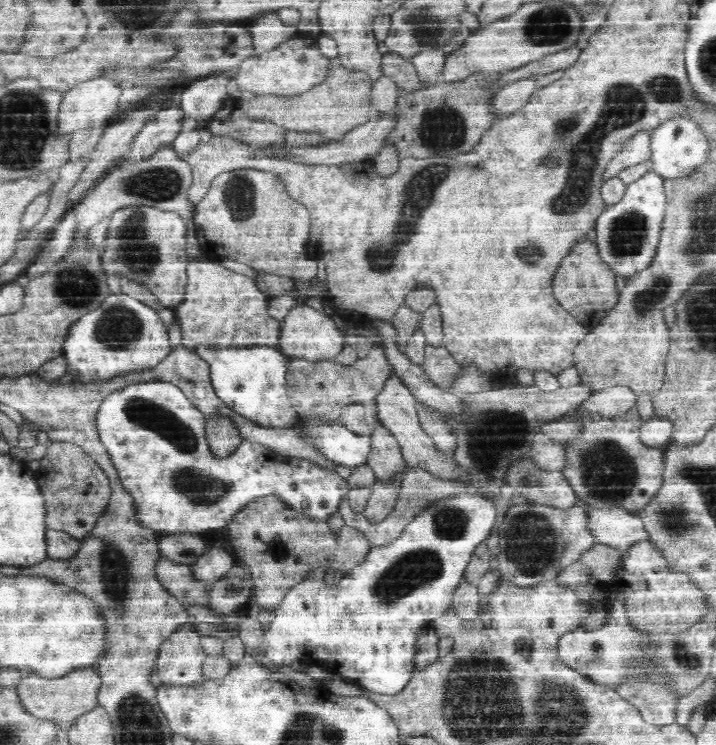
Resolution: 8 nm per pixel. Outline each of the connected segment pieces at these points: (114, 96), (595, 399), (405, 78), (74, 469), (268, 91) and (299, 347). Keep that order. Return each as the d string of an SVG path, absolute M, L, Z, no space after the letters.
M98 75L94 78L79 82L74 88L71 88L64 95L62 105L60 106L60 132L68 134L68 131L74 131L81 128L96 128L96 126L105 126L114 120L116 114L120 112L120 96L122 95L122 85L115 83L111 78L104 75Z
M616 384L597 390L581 404L581 409L589 414L612 418L625 414L638 400L638 393L632 387Z
M389 52L380 57L379 63L381 74L390 78L402 90L412 92L419 86L416 69L404 56Z
M64 442L48 448L46 458L40 460L39 469L34 474L46 497L48 528L81 540L88 537L106 514L112 500L110 478L100 465L82 448Z
M286 40L278 44L276 48L254 52L244 62L241 62L237 70L233 73L235 77L237 90L240 90L244 96L294 96L306 92L317 82L320 82L327 73L329 59L322 54L318 44L313 40L308 46L304 40Z
M300 304L292 308L288 316L280 322L280 338L277 345L288 357L300 357L312 361L323 361L332 358L347 346L346 334L338 328L336 320L332 315L325 311L315 310L314 308Z

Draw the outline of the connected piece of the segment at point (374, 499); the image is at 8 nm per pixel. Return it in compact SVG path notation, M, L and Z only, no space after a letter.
M404 466L404 469L392 473L387 479L376 478L370 485L371 495L362 513L365 514L365 521L380 521L394 510L409 470L408 466Z

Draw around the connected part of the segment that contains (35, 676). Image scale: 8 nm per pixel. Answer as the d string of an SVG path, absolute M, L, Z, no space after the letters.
M90 665L67 672L54 679L36 672L26 672L17 690L26 709L32 715L47 721L54 721L66 729L80 715L99 706L98 695L102 688L102 676L93 665Z

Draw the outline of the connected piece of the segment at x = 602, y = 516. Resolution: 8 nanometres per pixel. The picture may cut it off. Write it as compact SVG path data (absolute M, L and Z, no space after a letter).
M622 507L594 508L590 512L590 527L596 533L598 544L618 547L628 558L632 546L650 541L650 533L638 511Z

